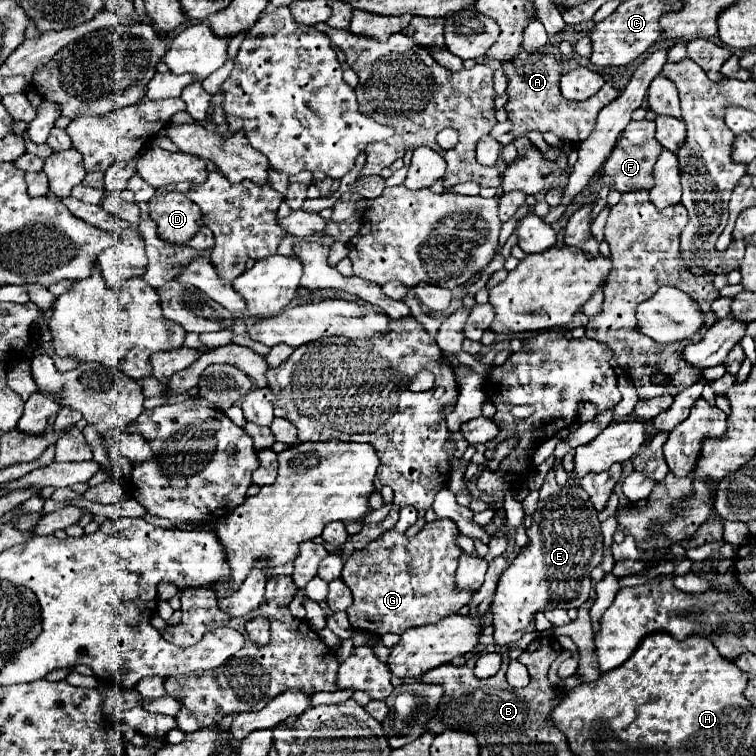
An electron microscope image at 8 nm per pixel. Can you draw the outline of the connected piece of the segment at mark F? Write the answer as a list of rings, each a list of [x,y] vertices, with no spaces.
[[[649,119],[643,121],[631,121],[625,131],[619,135],[619,141],[607,161],[603,163],[603,175],[601,183],[607,185],[613,191],[627,193],[637,189],[651,189],[653,187],[653,165],[661,153],[661,143],[655,139],[655,123]]]

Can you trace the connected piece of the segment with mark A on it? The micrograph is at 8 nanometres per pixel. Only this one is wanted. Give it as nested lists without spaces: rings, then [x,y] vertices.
[[[521,51],[517,55],[515,61],[507,61],[503,63],[503,71],[509,77],[509,103],[505,105],[509,121],[513,123],[511,133],[515,137],[523,137],[527,131],[553,131],[557,137],[567,137],[571,143],[579,143],[585,141],[589,137],[589,133],[595,127],[597,121],[597,113],[611,103],[613,99],[617,99],[621,95],[621,91],[613,85],[613,83],[605,83],[601,87],[599,93],[595,93],[593,97],[589,97],[587,101],[567,101],[561,91],[559,91],[559,79],[563,73],[563,63],[559,59],[555,59],[553,55],[545,55],[545,53],[525,53]]]

